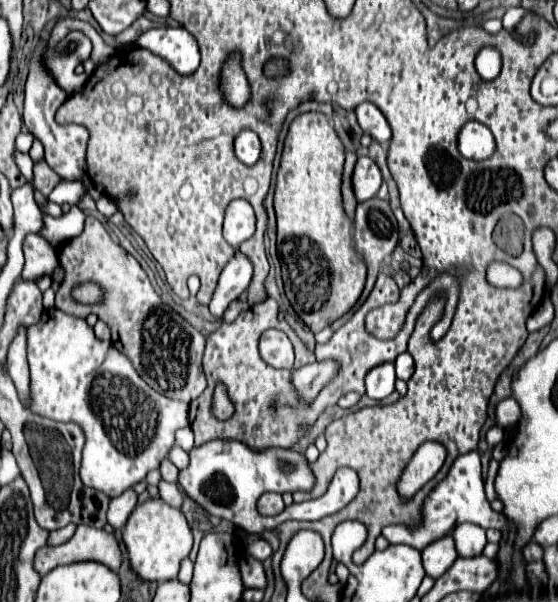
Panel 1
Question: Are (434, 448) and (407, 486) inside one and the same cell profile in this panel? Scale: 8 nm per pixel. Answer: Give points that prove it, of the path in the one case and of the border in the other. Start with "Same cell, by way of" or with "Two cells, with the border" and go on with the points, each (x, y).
Same cell, by way of (412, 471)

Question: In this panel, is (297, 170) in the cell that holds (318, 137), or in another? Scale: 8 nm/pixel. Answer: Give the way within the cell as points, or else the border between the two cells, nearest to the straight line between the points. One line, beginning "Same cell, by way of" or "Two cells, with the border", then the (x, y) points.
Same cell, by way of (302, 153)

